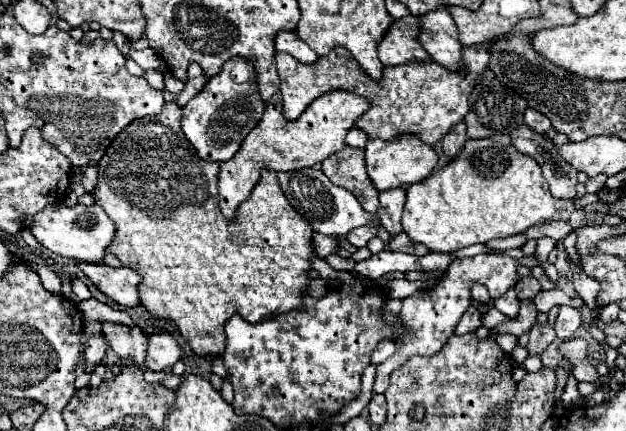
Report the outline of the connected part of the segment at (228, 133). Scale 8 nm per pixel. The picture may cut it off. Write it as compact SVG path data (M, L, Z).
M235 56L227 60L219 74L211 76L203 90L185 104L181 128L201 158L225 162L235 156L243 138L257 126L265 112L267 102L259 96L257 90L255 68L251 68L249 60Z

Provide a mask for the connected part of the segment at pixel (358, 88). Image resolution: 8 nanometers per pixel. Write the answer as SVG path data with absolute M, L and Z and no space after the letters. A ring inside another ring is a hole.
M491 42L479 44L477 48L461 46L461 58L465 62L465 70L447 70L435 60L427 58L425 62L411 60L403 66L385 66L381 80L373 80L367 76L357 60L347 52L347 48L337 46L327 56L321 56L315 64L299 64L289 54L277 52L277 72L281 78L281 96L283 96L283 116L287 120L295 120L303 114L303 110L329 90L349 90L359 96L365 96L371 102L371 108L355 122L361 130L367 132L369 138L391 140L397 134L417 134L427 144L435 144L441 140L451 126L459 124L469 112L469 94L477 84L479 76L489 68L491 58Z

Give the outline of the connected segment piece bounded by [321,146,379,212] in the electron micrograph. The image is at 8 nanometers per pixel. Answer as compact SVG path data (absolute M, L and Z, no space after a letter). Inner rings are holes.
M345 146L341 152L331 154L331 158L323 160L321 164L323 174L333 180L333 184L339 184L347 188L357 200L367 208L367 212L377 212L379 200L377 200L377 188L371 184L371 178L365 170L365 152L353 146Z

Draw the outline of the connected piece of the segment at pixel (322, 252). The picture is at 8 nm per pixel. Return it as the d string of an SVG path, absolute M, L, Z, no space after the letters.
M315 232L311 242L313 242L313 250L315 250L317 258L327 258L329 254L333 254L337 250L337 238L333 238L333 236L323 236L323 234Z

